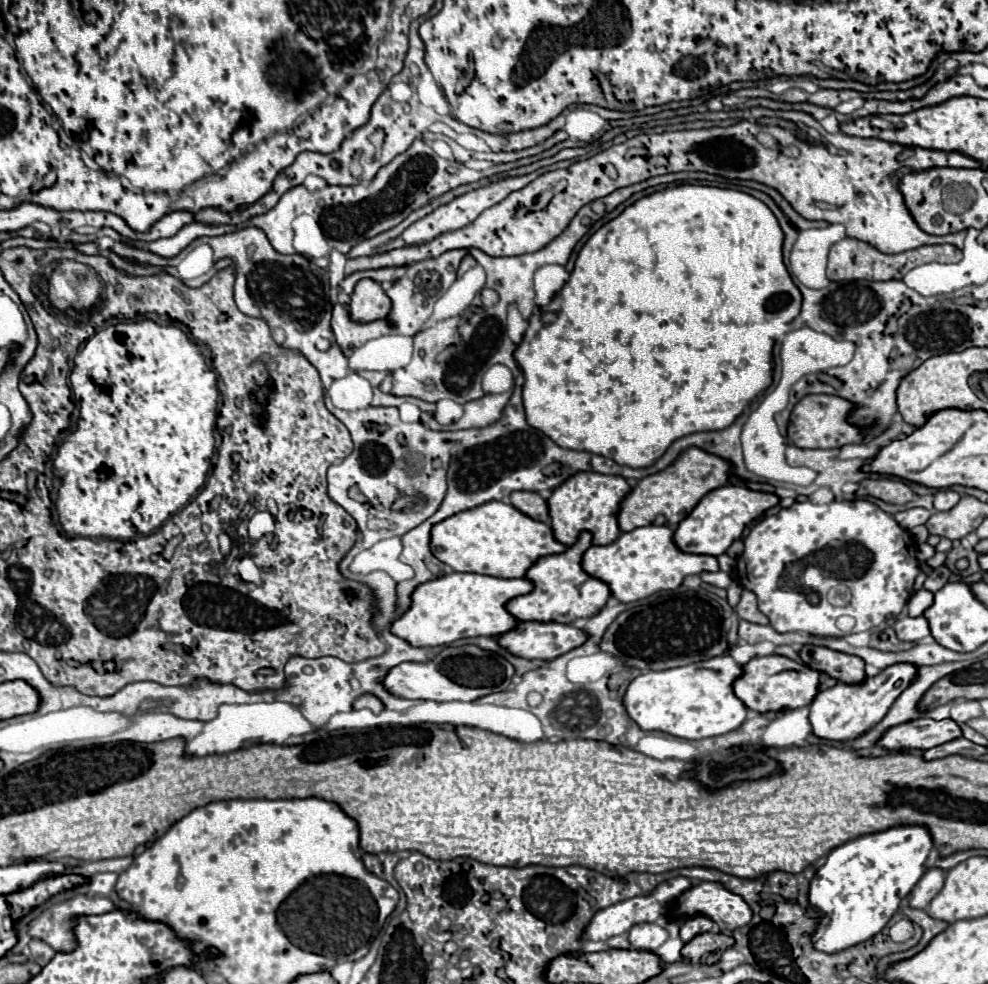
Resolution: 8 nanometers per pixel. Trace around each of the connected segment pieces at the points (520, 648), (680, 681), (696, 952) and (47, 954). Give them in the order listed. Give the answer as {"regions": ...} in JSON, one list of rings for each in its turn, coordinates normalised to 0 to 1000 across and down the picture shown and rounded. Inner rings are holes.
{"regions":[[[[526,632],[518,642],[506,646],[506,657],[536,671],[561,671],[595,650],[593,642],[567,632]]],[[[731,665],[688,679],[648,685],[638,693],[632,715],[650,742],[668,742],[692,752],[731,748],[747,742],[757,726],[753,713],[743,705],[743,691],[749,687],[751,677],[741,667]],[[721,679],[727,679],[727,683]]],[[[709,949],[702,955],[698,955],[696,959],[692,959],[690,970],[694,974],[698,974],[700,978],[711,978],[711,980],[725,980],[729,970],[739,963],[743,959],[741,951],[735,949]]],[[[32,955],[30,965],[32,965],[32,976],[38,978],[40,982],[45,982],[55,972],[55,965],[47,961],[47,957],[40,957],[40,955]]]]}

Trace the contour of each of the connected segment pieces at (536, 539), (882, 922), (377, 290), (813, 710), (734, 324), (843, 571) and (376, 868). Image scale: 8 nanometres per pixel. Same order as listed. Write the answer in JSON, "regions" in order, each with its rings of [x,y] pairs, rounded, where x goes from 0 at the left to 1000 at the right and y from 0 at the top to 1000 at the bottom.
{"regions":[[[[492,510],[447,528],[437,537],[435,557],[445,571],[462,581],[482,581],[504,587],[530,587],[540,571],[573,559],[573,555],[561,547],[559,535],[538,528],[510,510]]],[[[909,839],[897,846],[870,850],[866,854],[860,854],[844,862],[836,870],[836,876],[826,884],[820,896],[820,909],[818,909],[820,921],[824,921],[826,925],[834,929],[830,931],[828,941],[822,949],[824,963],[836,970],[846,970],[850,965],[856,965],[860,961],[866,961],[870,957],[885,953],[885,949],[889,949],[899,939],[899,935],[905,931],[913,913],[921,909],[925,898],[937,886],[935,874],[939,872],[941,864],[943,864],[943,852],[935,839]]],[[[364,285],[356,297],[354,323],[358,327],[370,329],[391,323],[393,317],[395,317],[395,303],[389,299],[385,289],[379,285]]],[[[911,673],[895,679],[889,687],[877,689],[870,695],[854,695],[848,693],[844,699],[832,701],[824,713],[820,715],[820,736],[822,744],[828,750],[838,750],[838,752],[860,752],[870,746],[874,746],[881,738],[891,734],[899,720],[905,715],[905,711],[925,693],[929,681],[925,675]]],[[[692,187],[672,191],[644,203],[626,222],[617,224],[597,240],[583,262],[577,285],[555,311],[543,313],[534,325],[536,331],[530,346],[520,358],[520,364],[532,384],[528,404],[534,431],[549,437],[567,455],[607,461],[638,476],[660,474],[672,463],[682,447],[694,441],[737,435],[751,417],[781,390],[781,354],[785,346],[798,337],[800,327],[808,321],[812,311],[812,299],[802,287],[791,262],[791,248],[794,236],[781,213],[767,201],[749,193]]],[[[820,508],[816,510],[804,510],[800,516],[789,516],[787,520],[771,526],[769,530],[765,530],[765,535],[759,539],[759,543],[753,547],[753,561],[751,565],[747,567],[747,573],[745,573],[745,591],[755,598],[755,600],[761,600],[767,608],[767,618],[771,620],[771,624],[777,626],[779,630],[779,636],[785,640],[785,642],[818,642],[818,644],[826,644],[826,646],[854,646],[848,636],[846,636],[846,630],[850,626],[862,626],[866,630],[866,636],[862,642],[874,642],[874,640],[885,640],[887,636],[891,636],[893,632],[897,632],[899,628],[903,626],[909,626],[911,620],[917,616],[919,608],[923,606],[925,602],[925,589],[931,581],[929,577],[929,569],[927,569],[927,555],[929,551],[925,549],[925,545],[915,539],[901,522],[897,522],[895,518],[891,518],[887,512],[879,510],[879,508],[844,508],[840,512],[824,512]]],[[[368,868],[368,870],[366,870],[366,876],[368,876],[370,884],[374,884],[374,886],[381,888],[381,890],[387,890],[387,876],[383,874],[383,870],[379,870],[379,868]]]]}

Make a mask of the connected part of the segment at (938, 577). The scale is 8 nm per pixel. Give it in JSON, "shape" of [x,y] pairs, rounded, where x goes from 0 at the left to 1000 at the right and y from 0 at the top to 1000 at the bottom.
{"shape":[[[949,575],[943,579],[943,583],[937,587],[935,591],[935,598],[941,600],[941,602],[949,602],[962,587],[962,579],[957,575]]]}

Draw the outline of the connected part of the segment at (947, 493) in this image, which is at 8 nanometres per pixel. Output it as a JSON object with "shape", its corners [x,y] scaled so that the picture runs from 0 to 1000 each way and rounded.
{"shape":[[[949,498],[945,504],[945,516],[947,518],[962,518],[970,512],[972,502],[966,498]]]}

